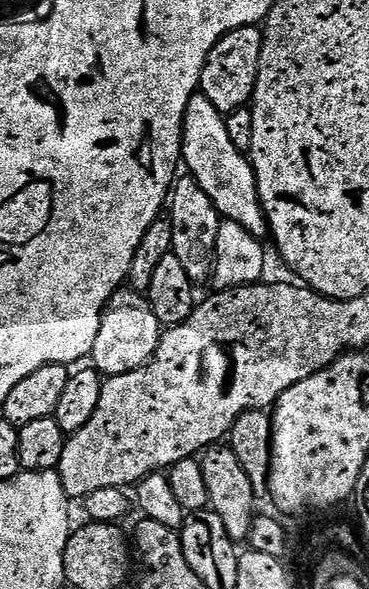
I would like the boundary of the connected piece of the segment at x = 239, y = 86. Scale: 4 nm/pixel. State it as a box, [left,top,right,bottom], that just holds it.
[199,26,265,113]

